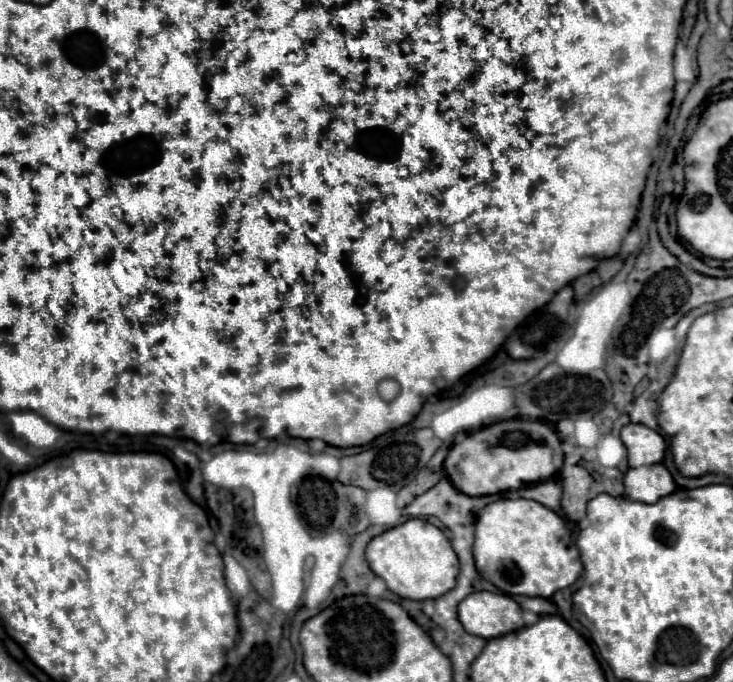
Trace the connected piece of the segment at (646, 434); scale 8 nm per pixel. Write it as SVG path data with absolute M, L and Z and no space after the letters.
M629 423L621 429L621 441L629 451L629 467L661 463L665 455L665 439L639 423Z

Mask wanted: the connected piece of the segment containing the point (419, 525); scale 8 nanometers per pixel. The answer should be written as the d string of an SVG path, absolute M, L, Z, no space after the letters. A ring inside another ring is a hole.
M409 519L403 525L373 537L365 555L371 571L381 577L393 593L415 601L437 599L451 591L459 573L459 559L451 549L449 539L441 529L423 519Z

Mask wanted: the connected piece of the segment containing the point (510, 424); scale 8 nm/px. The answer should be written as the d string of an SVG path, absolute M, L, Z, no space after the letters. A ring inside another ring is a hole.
M509 419L469 433L465 439L455 443L443 467L449 481L465 495L493 495L551 479L561 465L561 439L551 425L543 421Z

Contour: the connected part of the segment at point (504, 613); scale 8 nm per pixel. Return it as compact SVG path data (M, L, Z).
M479 591L459 603L459 621L465 631L483 639L507 635L525 627L521 607L503 593Z

